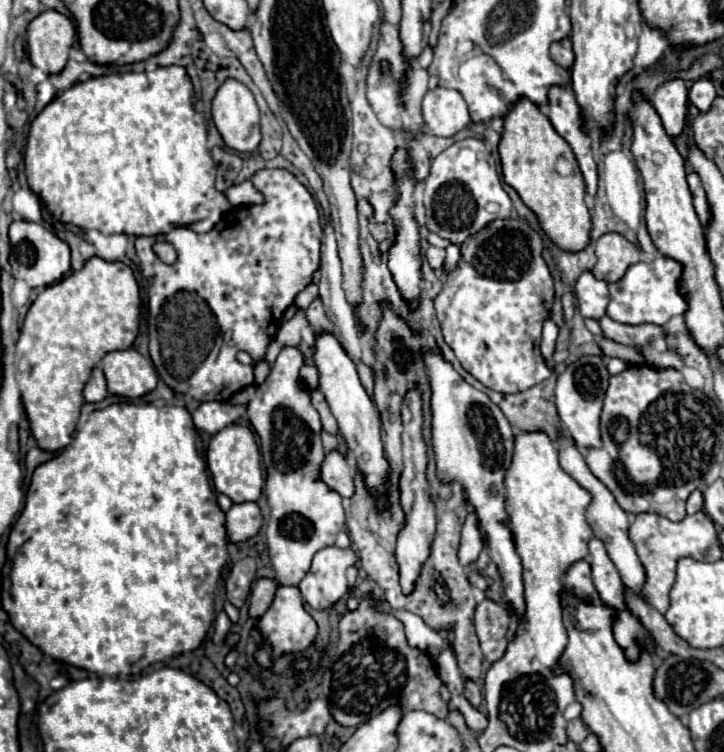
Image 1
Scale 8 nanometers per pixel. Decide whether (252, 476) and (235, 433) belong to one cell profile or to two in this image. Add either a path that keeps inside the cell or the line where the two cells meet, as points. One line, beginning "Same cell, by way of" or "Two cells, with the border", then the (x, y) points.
Same cell, by way of (253, 452)

